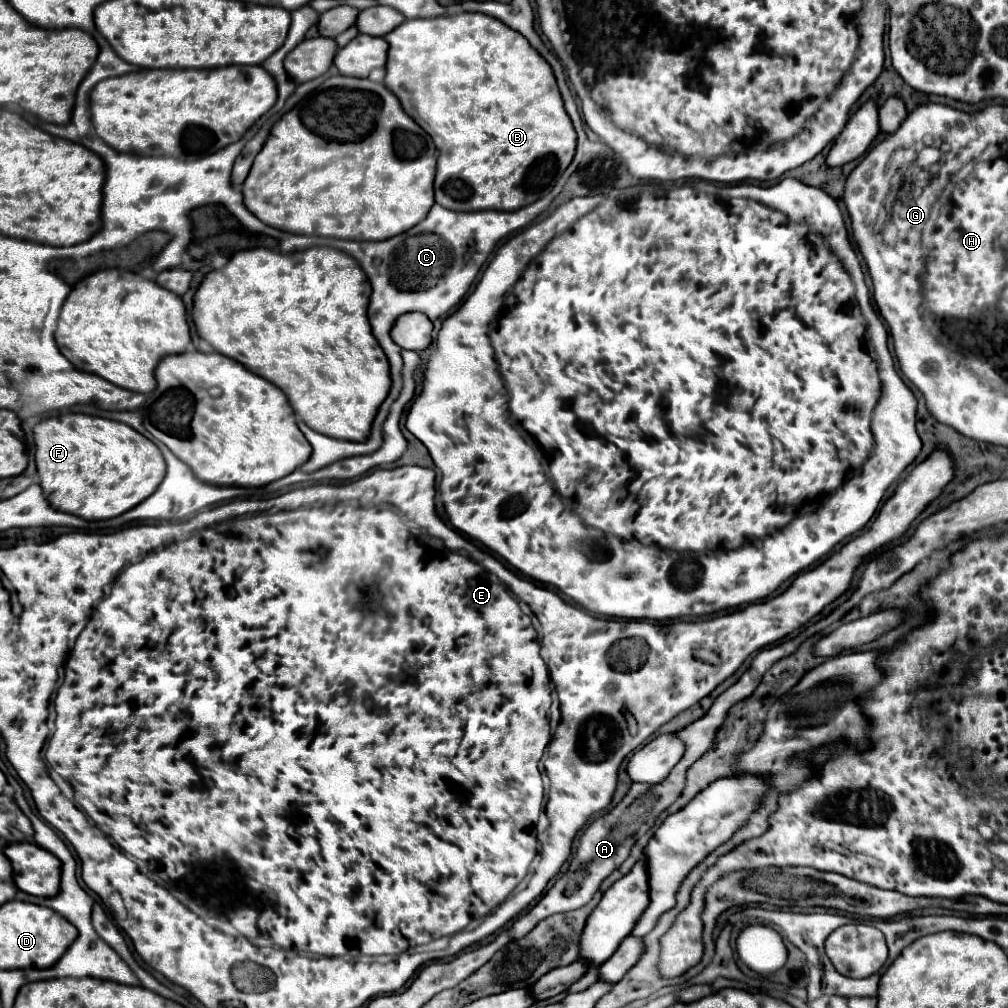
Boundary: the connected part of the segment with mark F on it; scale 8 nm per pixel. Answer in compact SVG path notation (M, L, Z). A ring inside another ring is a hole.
M62 412L34 426L40 486L52 508L84 520L106 520L138 506L166 476L158 446L128 424Z

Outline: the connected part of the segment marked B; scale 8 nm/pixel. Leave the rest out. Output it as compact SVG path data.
M460 12L456 16L438 16L438 18L430 18L430 20L406 20L396 30L386 34L384 38L390 46L384 84L388 86L388 90L392 90L398 96L404 112L410 118L414 118L414 122L420 124L420 128L424 132L428 132L432 136L432 140L438 148L438 168L436 168L434 190L436 190L436 202L440 206L458 210L458 212L488 210L488 208L490 210L518 210L518 208L524 208L524 206L536 202L546 192L550 192L556 178L572 162L574 148L576 148L576 132L564 110L564 104L562 104L562 98L560 98L560 92L556 86L556 78L554 78L548 62L528 44L528 40L520 32L504 26L504 22L500 22L492 16L486 16L480 12Z

